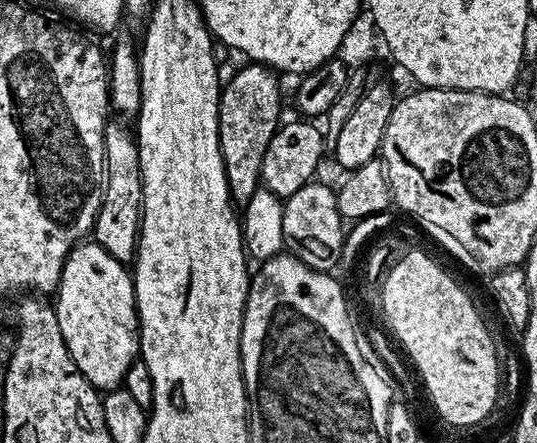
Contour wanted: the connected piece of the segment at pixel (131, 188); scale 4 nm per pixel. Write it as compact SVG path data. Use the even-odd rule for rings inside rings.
M121 125L105 127L105 193L93 224L92 240L115 260L129 263L137 251L137 239L141 236L141 200L143 183L134 134Z

